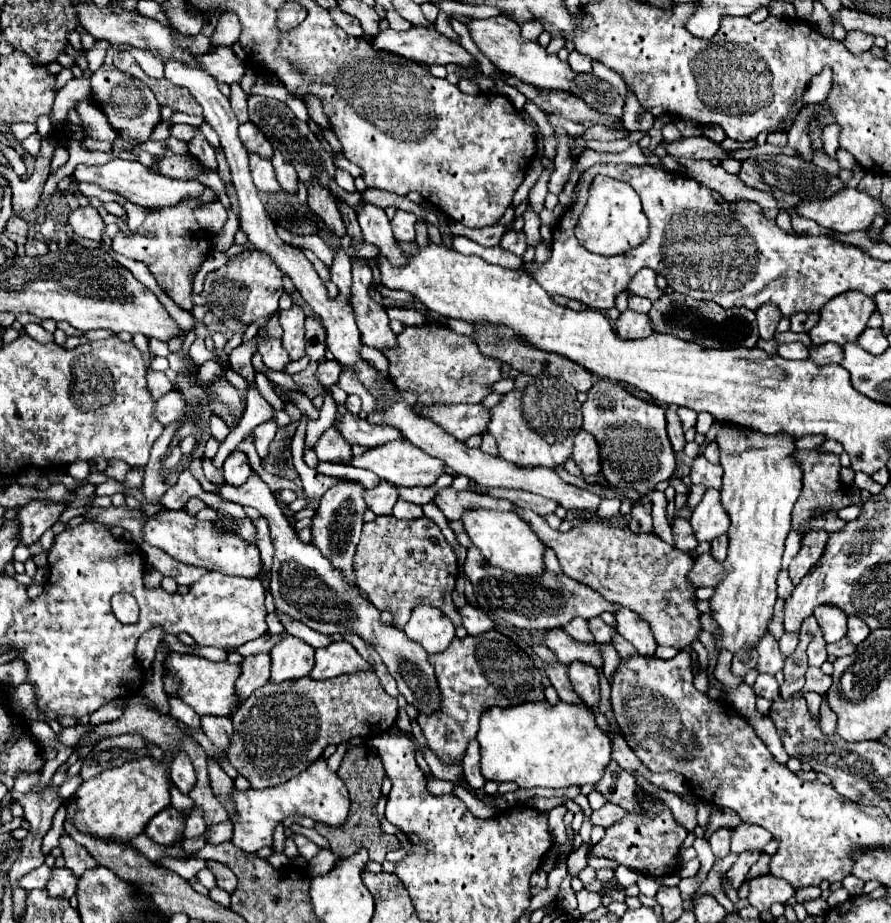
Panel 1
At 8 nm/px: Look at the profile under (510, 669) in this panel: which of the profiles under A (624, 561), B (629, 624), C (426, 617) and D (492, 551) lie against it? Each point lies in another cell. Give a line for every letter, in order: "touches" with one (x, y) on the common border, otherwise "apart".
A: apart
B: apart
C: touches (443, 650)
D: apart

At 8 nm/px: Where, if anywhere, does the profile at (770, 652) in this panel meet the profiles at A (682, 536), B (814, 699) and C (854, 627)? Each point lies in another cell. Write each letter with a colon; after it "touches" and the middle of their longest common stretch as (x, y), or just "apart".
A: apart
B: apart
C: apart

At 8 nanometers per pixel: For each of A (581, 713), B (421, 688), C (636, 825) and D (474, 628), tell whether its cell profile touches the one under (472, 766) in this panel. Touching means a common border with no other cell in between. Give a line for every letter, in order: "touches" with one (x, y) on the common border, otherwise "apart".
A: touches (480, 759)
B: apart
C: apart
D: apart

